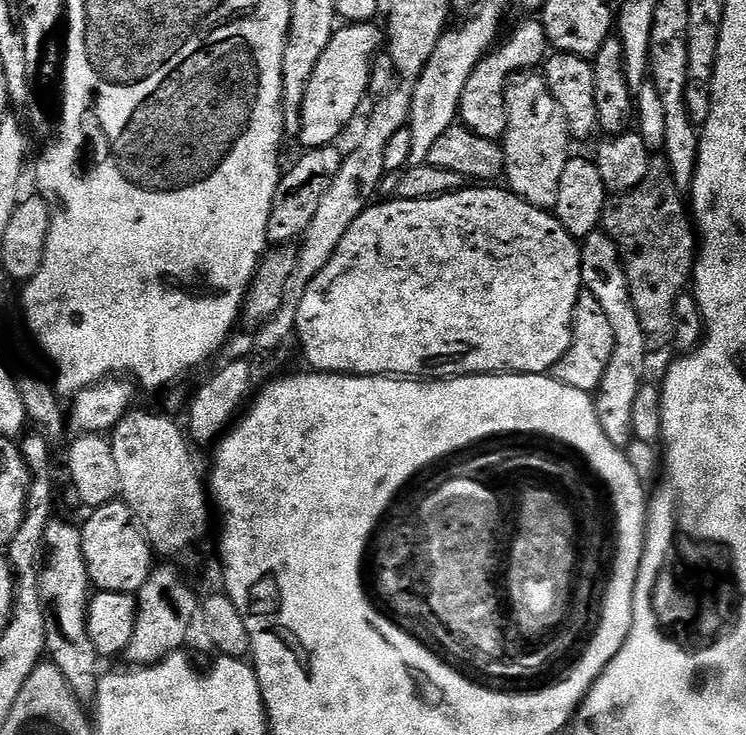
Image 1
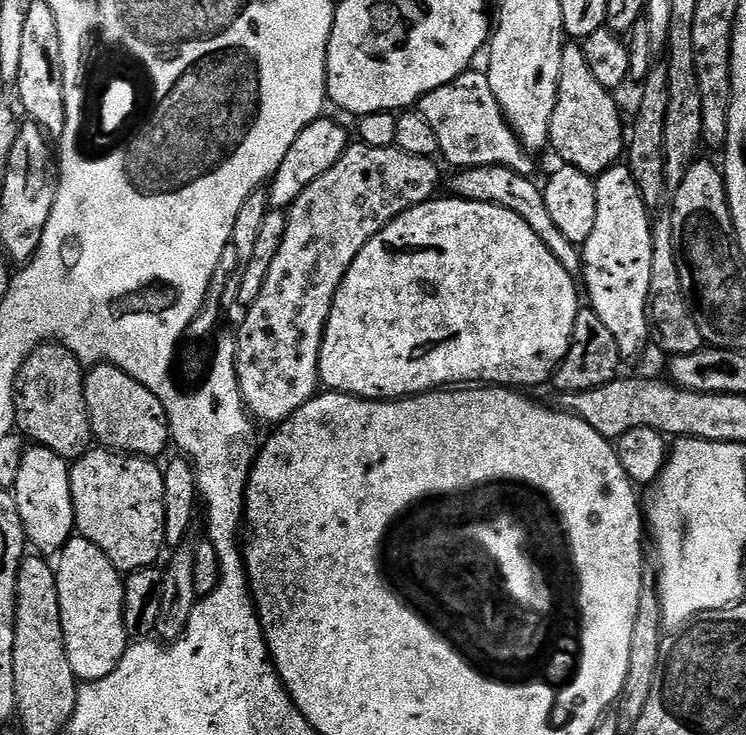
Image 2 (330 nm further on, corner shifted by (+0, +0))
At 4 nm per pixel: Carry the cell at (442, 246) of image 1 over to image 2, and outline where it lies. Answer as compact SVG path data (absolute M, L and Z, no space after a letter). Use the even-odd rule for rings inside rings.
M459 198L440 199L427 200L424 204L398 214L398 218L374 234L374 238L362 246L358 258L354 258L346 278L342 278L338 286L328 324L324 327L324 341L320 351L320 382L325 389L347 392L362 400L402 400L441 386L507 386L513 390L532 390L528 388L544 384L547 380L549 383L555 377L557 366L570 350L574 318L578 318L582 307L577 277L568 272L566 266L558 262L558 258L554 258L546 242L542 242L542 238L538 238L538 234L534 234L534 230L530 230L530 226L522 222L518 214L497 204Z

